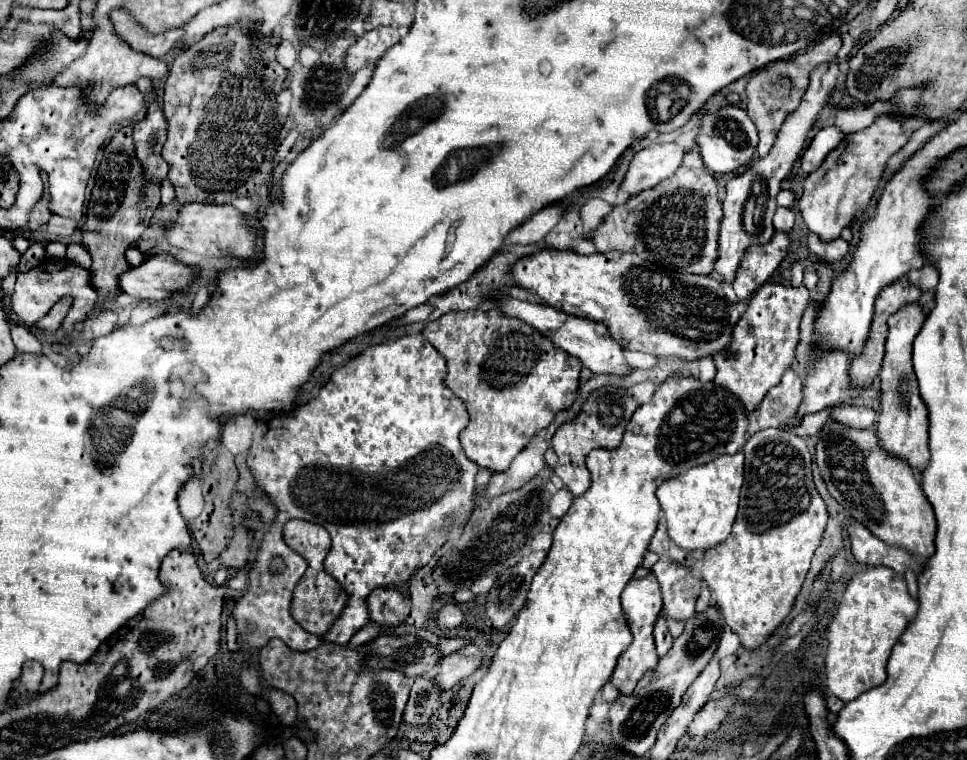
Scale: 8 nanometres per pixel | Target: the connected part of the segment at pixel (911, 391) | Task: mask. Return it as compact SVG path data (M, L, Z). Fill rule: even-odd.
M908 305L888 319L886 355L880 371L880 413L876 423L876 435L880 447L892 455L904 459L910 467L924 471L930 461L928 449L928 411L920 399L916 375L912 369L912 341L922 329L924 311L918 305Z

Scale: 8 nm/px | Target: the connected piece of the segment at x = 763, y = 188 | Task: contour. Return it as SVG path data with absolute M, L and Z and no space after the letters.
M838 63L818 65L812 71L810 87L804 95L804 101L798 105L796 113L788 121L784 121L784 127L778 133L778 139L776 139L776 145L772 147L772 153L764 159L754 159L752 169L748 169L740 177L734 177L728 181L726 199L724 199L724 217L720 221L718 259L714 263L714 271L722 275L722 283L734 283L736 271L738 271L744 255L748 253L748 247L764 245L770 241L770 237L774 233L772 215L776 211L776 195L780 191L780 183L790 173L796 157L800 157L806 135L812 129L820 109L826 105L830 91L836 85L836 77L838 77Z

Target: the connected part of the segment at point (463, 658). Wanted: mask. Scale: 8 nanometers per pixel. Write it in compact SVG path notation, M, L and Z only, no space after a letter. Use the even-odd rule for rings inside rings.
M466 645L460 651L440 657L440 661L436 665L436 669L438 669L436 679L434 679L440 693L452 689L458 681L472 675L474 669L480 667L480 663L482 663L482 653L476 645Z

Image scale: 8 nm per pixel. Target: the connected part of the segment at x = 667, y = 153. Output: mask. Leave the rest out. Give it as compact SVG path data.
M672 143L650 145L634 155L626 171L624 181L620 183L622 191L642 193L656 187L660 181L672 177L684 157L684 149Z

